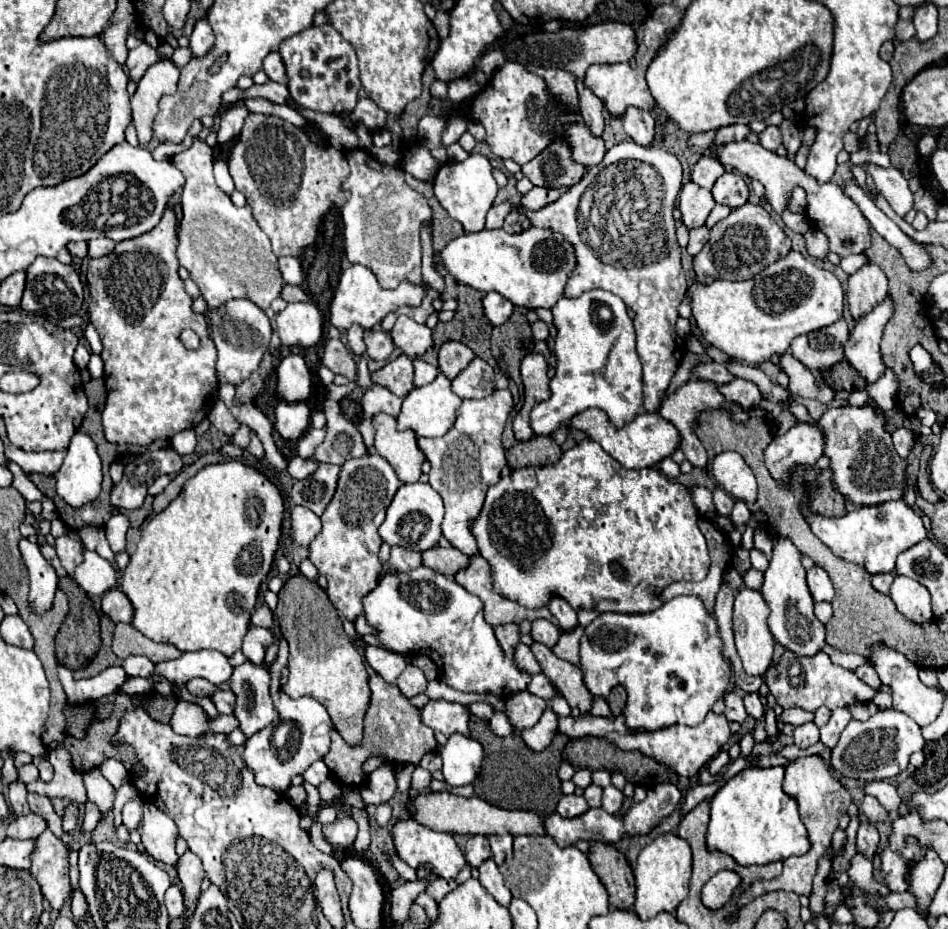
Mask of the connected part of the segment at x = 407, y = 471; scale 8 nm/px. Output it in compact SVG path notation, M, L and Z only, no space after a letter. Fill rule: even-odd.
M388 414L372 416L372 426L376 428L374 448L390 462L400 482L418 482L422 474L420 466L424 462L424 454L416 444L416 434L412 430L396 430L396 418Z

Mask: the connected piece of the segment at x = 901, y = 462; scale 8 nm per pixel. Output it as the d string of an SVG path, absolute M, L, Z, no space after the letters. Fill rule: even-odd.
M878 406L828 408L814 424L822 428L824 454L830 458L834 488L846 502L854 506L874 506L904 498L908 490L908 462L894 450L892 434L884 426L886 416Z

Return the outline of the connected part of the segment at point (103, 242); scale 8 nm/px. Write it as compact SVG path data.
M100 236L100 238L94 238L88 242L88 256L90 258L100 258L100 256L106 256L114 250L116 242L110 240L108 236Z

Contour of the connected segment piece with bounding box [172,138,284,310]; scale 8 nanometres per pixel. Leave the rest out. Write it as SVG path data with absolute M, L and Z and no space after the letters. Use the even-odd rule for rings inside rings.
M194 138L192 146L172 156L172 164L186 176L182 192L182 220L178 230L178 262L190 272L210 310L234 298L248 298L266 310L280 296L284 280L278 272L278 258L270 248L270 238L252 218L250 208L236 208L230 198L218 190L212 174L212 148Z

